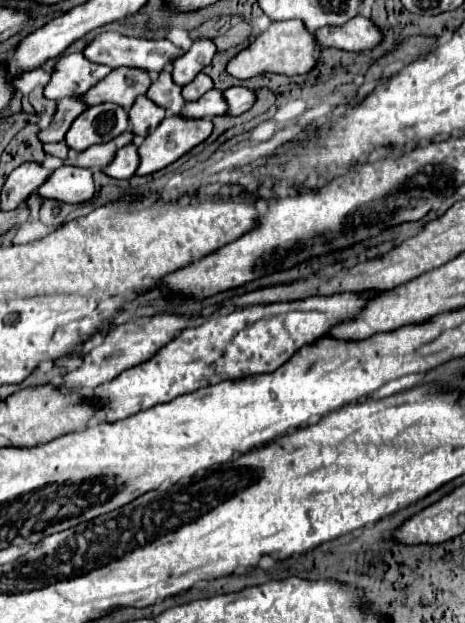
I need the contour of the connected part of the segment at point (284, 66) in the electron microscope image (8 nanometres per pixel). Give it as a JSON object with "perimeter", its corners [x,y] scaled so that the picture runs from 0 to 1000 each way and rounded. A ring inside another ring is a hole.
{"perimeter":[[[587,34],[566,53],[548,59],[548,66],[514,82],[488,104],[488,117],[510,127],[540,127],[566,117],[604,117],[604,120],[630,120],[630,117],[660,117],[669,104],[677,104],[677,82],[686,72],[669,66],[673,53],[660,53],[652,47],[647,34]]]}

